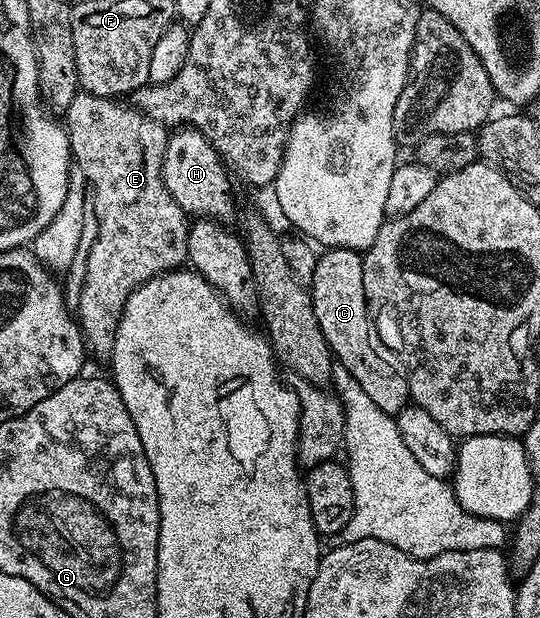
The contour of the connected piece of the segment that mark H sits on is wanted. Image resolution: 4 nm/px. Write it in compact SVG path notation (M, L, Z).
M192 128L174 129L163 152L161 171L163 184L167 184L167 192L171 192L175 204L179 204L186 216L212 218L222 224L230 221L228 218L233 214L233 186L229 183L230 175L225 163L217 155L217 150L205 139L203 132Z

